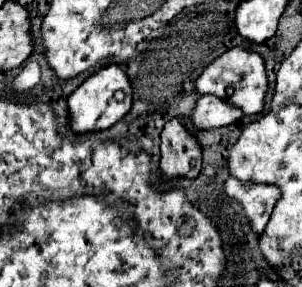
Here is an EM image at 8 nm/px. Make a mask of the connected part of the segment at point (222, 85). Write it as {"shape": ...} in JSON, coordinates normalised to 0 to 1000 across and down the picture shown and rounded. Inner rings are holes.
{"shape":[[[801,160],[762,167],[662,258],[662,272],[649,279],[649,321],[715,328],[722,341],[801,376],[815,397],[861,397],[874,383],[874,341],[887,321],[887,265],[881,265],[874,202]]]}

